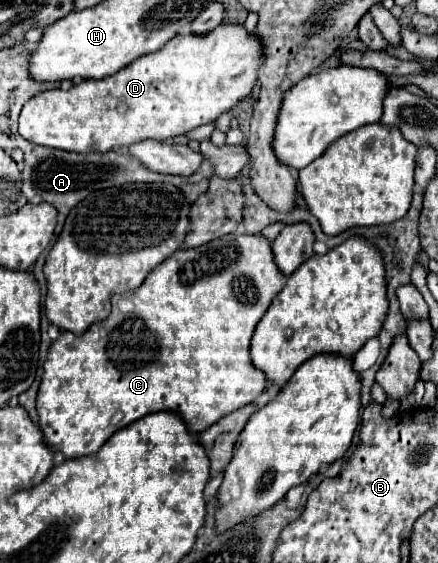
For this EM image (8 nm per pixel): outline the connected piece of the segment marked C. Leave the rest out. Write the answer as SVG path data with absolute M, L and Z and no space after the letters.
M228 234L228 236L222 236L218 240L204 244L200 248L190 248L190 250L182 248L182 250L174 252L174 256L166 258L162 264L158 264L158 268L154 268L154 272L150 272L150 276L144 280L144 284L138 290L130 290L130 292L114 298L112 316L108 316L102 322L92 324L82 336L74 336L72 332L60 332L60 338L50 346L48 358L44 362L44 376L42 376L42 384L38 390L38 400L36 400L38 424L40 424L46 444L50 444L50 448L54 452L62 452L64 458L82 458L82 456L90 456L90 454L98 452L102 448L102 444L120 428L124 428L152 412L160 412L160 410L178 412L178 416L184 420L184 424L188 424L188 432L200 434L202 430L206 430L208 426L212 426L214 422L224 418L226 414L230 414L246 404L252 404L266 390L266 376L262 376L262 372L256 370L254 364L250 362L250 338L252 338L256 324L260 322L260 318L264 316L264 312L268 310L268 306L276 298L276 294L284 288L284 284L286 284L286 276L274 264L270 240L266 240L262 236Z

